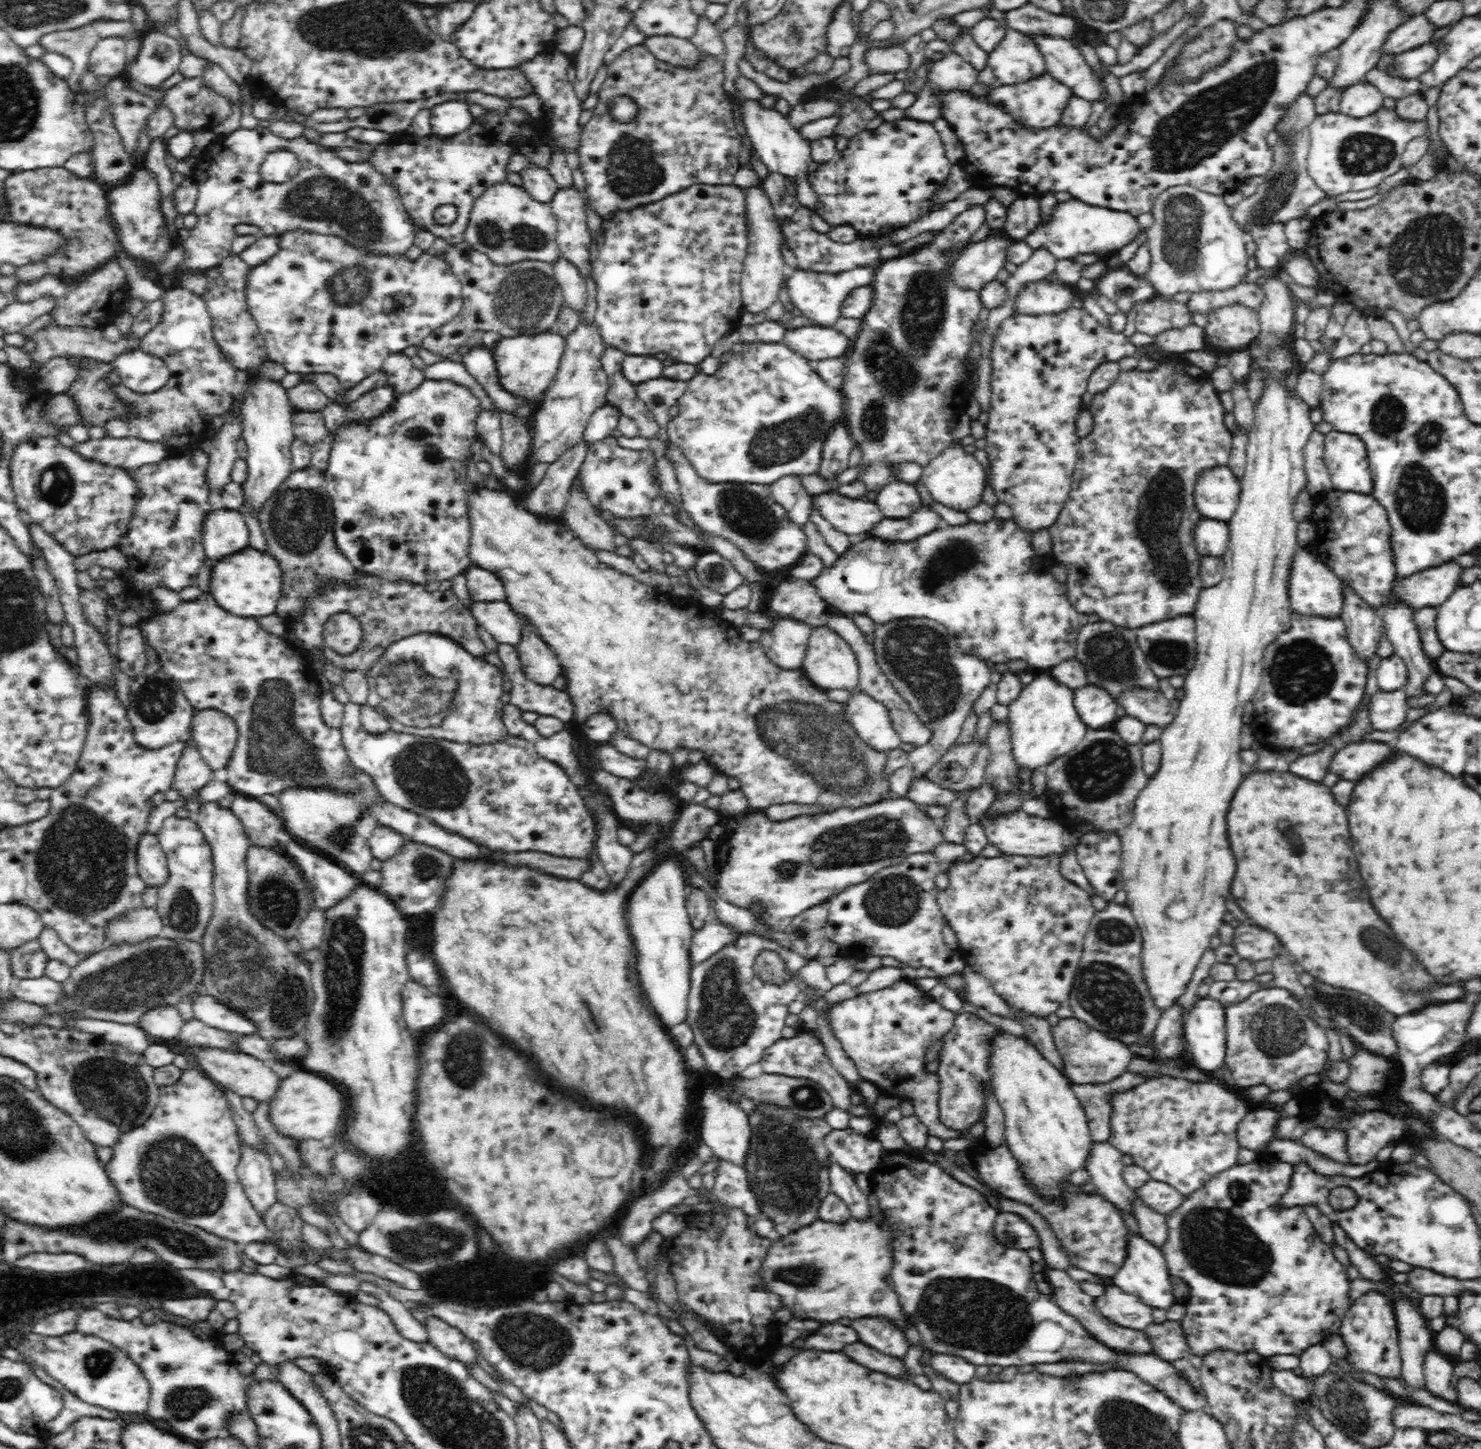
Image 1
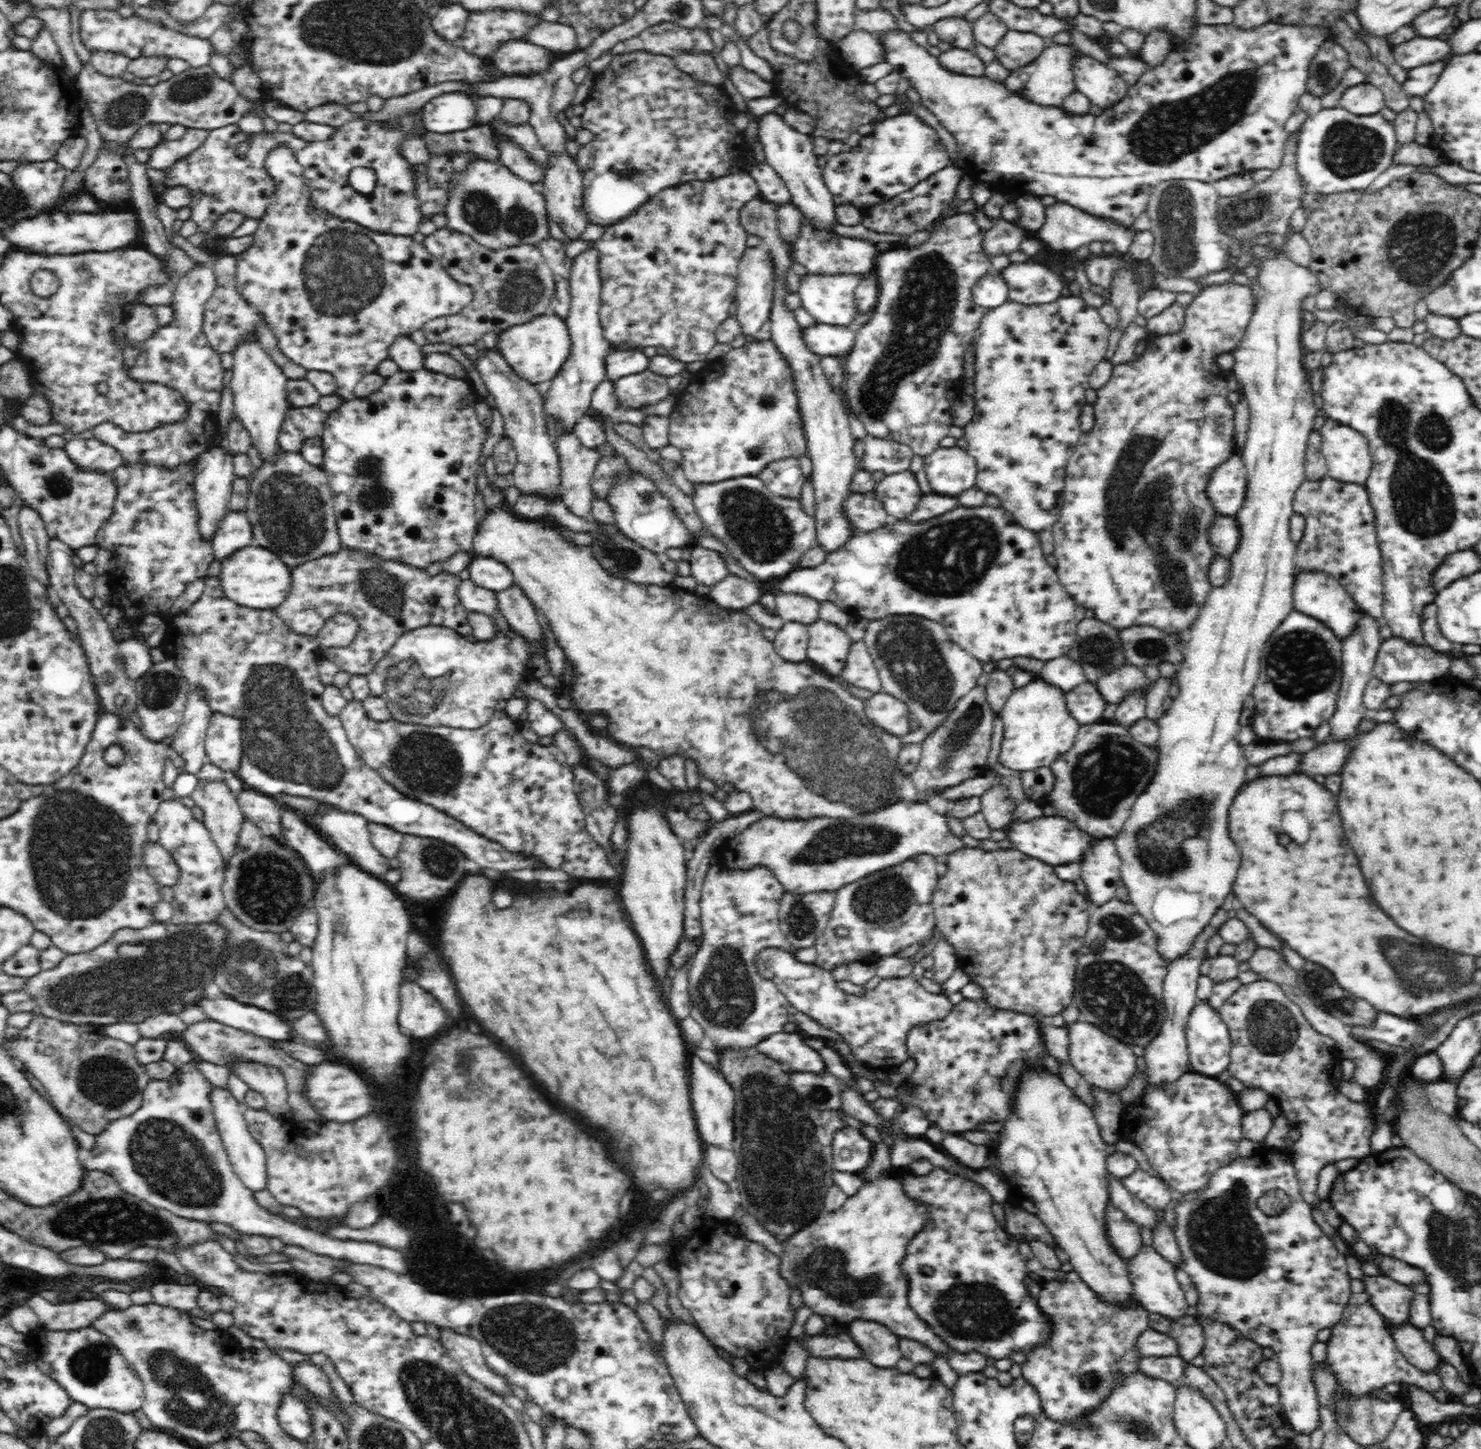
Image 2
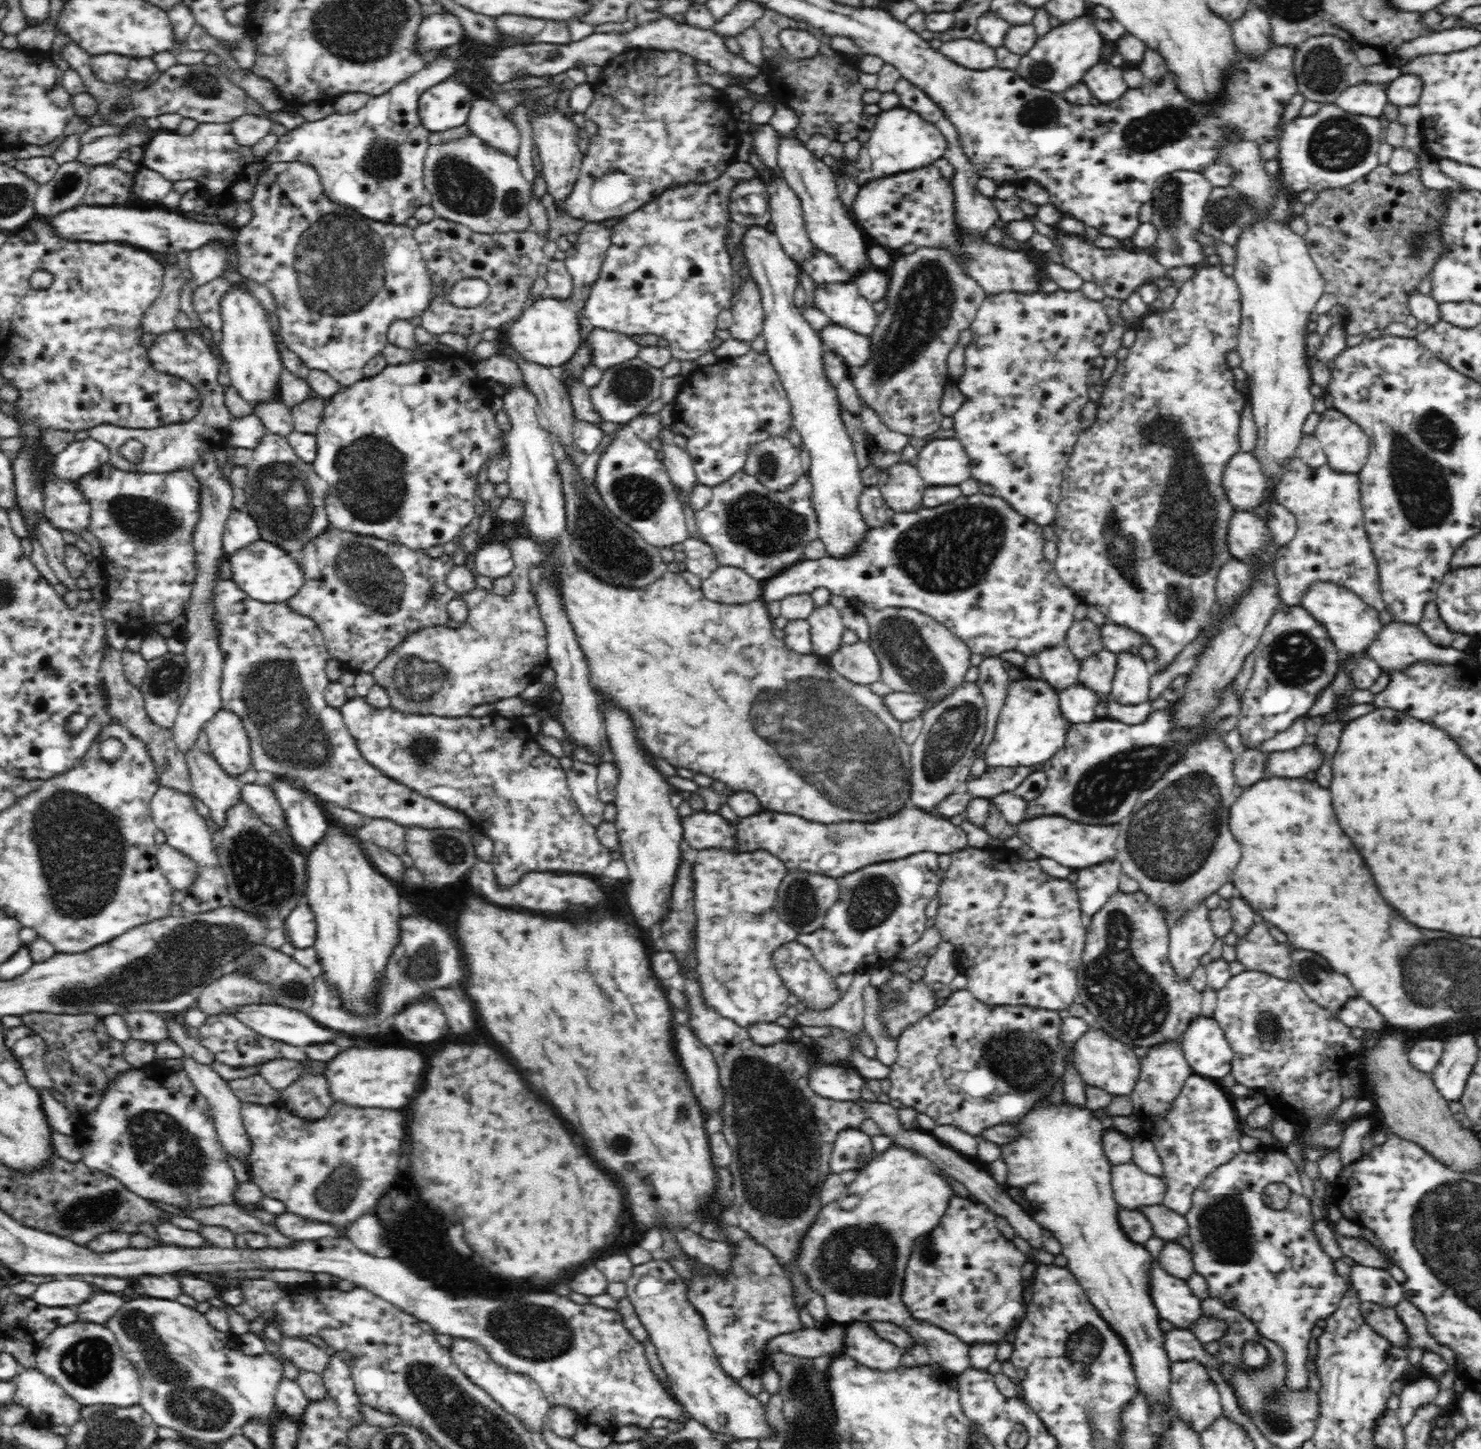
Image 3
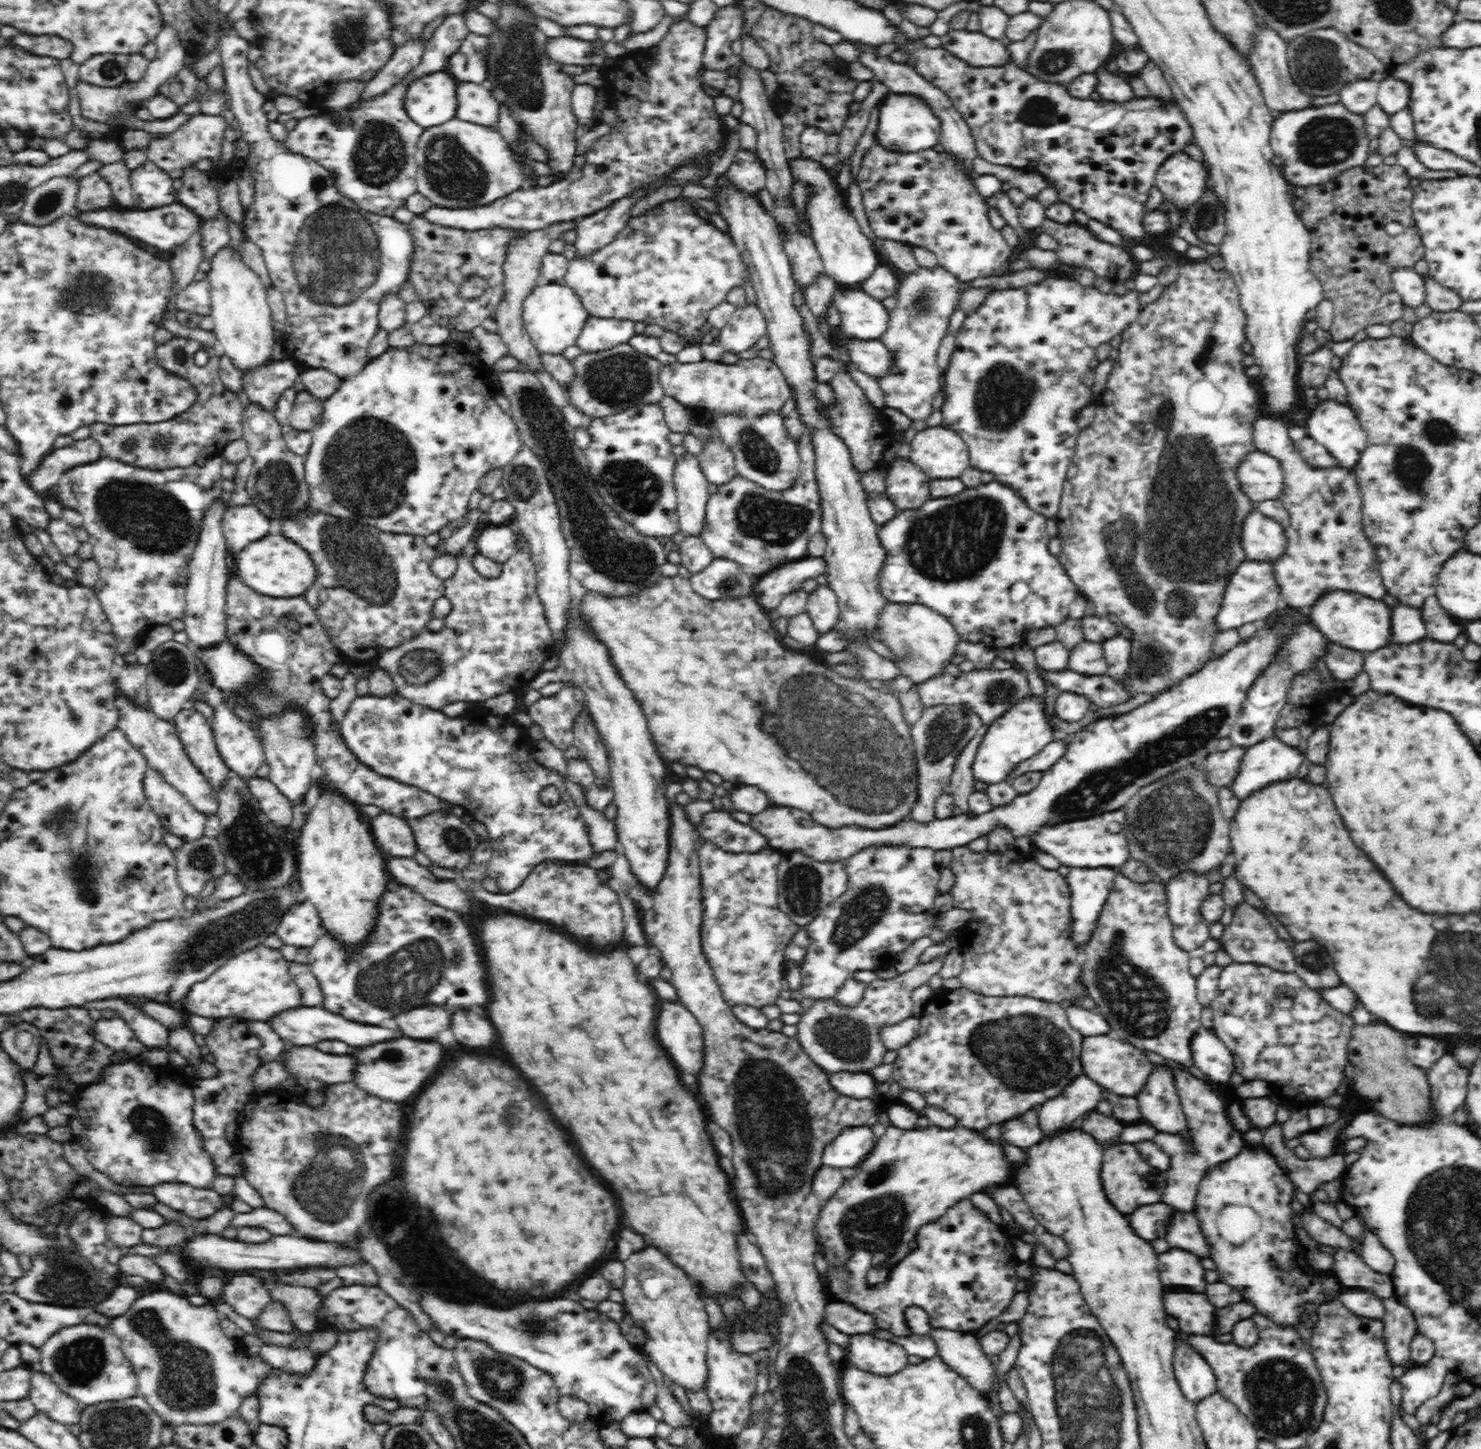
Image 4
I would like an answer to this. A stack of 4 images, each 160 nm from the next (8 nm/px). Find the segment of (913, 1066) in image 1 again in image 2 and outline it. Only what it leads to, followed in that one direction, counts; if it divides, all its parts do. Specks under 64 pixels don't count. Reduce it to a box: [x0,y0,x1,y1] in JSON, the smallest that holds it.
[756,949,952,1073]

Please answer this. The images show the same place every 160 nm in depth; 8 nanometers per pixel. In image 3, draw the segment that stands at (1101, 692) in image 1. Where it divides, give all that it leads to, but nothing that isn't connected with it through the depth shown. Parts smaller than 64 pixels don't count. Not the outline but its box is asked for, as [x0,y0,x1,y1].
[1057,682,1099,724]

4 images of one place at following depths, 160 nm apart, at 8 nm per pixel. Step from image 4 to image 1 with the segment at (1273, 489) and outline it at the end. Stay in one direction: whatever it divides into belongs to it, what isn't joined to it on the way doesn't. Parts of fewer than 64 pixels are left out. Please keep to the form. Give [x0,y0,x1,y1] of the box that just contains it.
[1194,466,1241,522]

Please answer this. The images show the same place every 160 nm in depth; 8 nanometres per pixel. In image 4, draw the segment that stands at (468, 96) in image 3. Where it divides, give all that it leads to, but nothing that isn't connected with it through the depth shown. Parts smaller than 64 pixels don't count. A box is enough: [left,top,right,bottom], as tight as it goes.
[402,72,456,129]

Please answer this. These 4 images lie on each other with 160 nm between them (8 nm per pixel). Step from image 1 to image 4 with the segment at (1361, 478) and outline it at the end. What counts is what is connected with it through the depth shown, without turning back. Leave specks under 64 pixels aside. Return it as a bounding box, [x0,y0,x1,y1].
[1303,398,1367,470]

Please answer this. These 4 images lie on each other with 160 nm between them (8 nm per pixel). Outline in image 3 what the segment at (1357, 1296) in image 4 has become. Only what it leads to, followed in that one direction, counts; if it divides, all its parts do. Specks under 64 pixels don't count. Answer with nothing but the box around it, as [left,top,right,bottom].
[1358,1301,1407,1348]

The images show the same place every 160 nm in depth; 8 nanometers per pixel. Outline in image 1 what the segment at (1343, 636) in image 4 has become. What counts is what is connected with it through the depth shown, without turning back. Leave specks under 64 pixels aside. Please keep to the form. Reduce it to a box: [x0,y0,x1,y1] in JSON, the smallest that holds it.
[1289,547,1344,618]

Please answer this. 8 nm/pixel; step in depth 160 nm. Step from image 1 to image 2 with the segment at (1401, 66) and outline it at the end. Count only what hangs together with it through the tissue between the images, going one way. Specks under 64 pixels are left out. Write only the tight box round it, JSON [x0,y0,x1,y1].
[1392,35,1453,71]

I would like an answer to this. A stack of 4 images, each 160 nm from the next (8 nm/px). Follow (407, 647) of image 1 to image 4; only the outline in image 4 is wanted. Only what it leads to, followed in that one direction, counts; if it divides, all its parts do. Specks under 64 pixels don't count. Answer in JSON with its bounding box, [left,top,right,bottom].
[376,533,554,710]

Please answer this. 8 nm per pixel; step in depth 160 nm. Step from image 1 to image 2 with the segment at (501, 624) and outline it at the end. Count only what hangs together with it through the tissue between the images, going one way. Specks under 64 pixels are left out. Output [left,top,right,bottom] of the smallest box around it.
[457,578,498,618]

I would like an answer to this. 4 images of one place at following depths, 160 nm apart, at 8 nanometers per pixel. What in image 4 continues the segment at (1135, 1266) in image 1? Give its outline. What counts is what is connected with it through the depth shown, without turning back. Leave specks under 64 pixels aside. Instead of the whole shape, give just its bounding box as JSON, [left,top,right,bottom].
[1164,1291,1216,1336]

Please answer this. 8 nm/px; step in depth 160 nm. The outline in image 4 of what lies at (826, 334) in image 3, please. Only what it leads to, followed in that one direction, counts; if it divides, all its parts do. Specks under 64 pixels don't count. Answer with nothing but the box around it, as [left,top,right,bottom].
[835,333,894,378]

